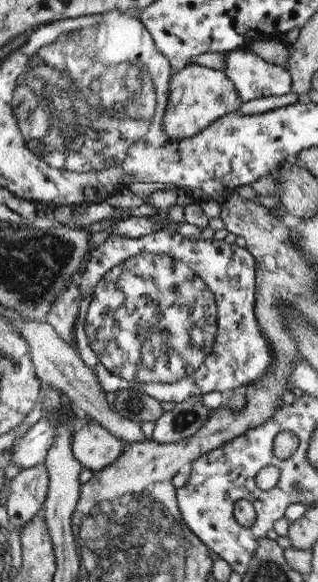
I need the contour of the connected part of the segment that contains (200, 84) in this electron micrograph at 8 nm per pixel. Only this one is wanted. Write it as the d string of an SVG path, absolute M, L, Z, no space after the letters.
M190 63L181 70L174 70L170 76L162 127L168 139L188 139L189 136L198 135L198 131L212 125L222 115L236 112L242 104L237 88L223 71Z

